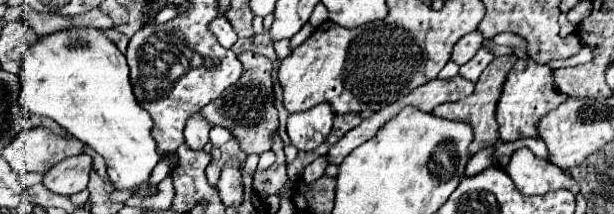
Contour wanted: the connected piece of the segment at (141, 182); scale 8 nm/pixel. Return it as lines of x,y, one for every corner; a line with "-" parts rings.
71,28
59,30
53,34
39,36
23,54
21,62
21,96
19,102
33,114
53,118
63,130
67,130
73,138
91,146
97,154
105,158
109,180
117,190
121,188
139,188
139,196
155,194
155,186
147,184
151,170
161,160
157,152
157,144
151,138
151,116
137,104
131,82
129,82
129,66
125,56
119,52
115,42
103,34
99,28

